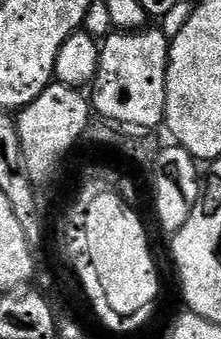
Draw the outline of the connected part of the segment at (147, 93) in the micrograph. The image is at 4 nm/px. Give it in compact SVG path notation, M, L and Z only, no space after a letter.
M160 27L117 30L104 37L97 78L91 85L91 108L114 125L130 124L133 130L161 128L167 106L167 66L171 40Z

